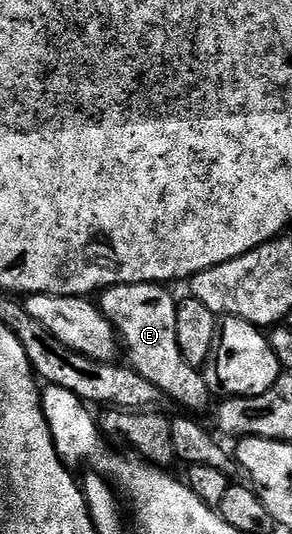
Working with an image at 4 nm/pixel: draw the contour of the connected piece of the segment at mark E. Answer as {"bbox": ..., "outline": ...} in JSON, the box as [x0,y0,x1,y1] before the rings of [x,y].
{"bbox":[97,284,213,414],"outline":[[[118,284],[104,288],[97,303],[107,321],[115,327],[125,356],[127,352],[126,363],[141,374],[141,378],[149,378],[164,397],[169,396],[180,404],[183,407],[180,409],[200,414],[212,407],[213,389],[206,375],[185,362],[185,354],[181,354],[181,346],[177,342],[179,305],[176,297],[171,297],[167,290],[162,284]]]}

